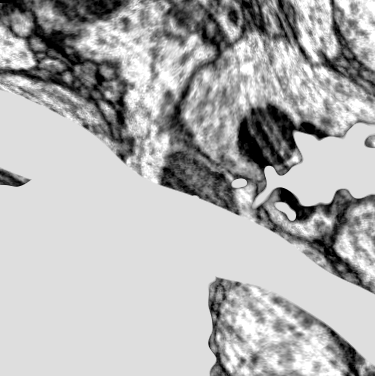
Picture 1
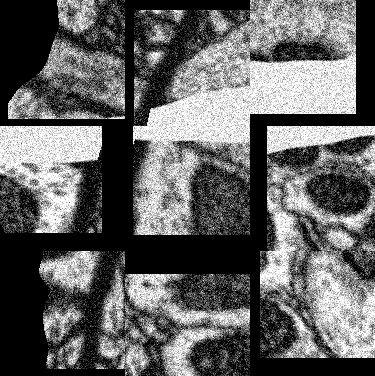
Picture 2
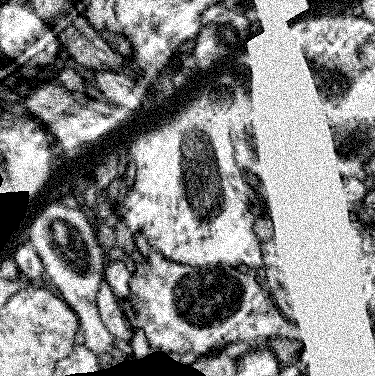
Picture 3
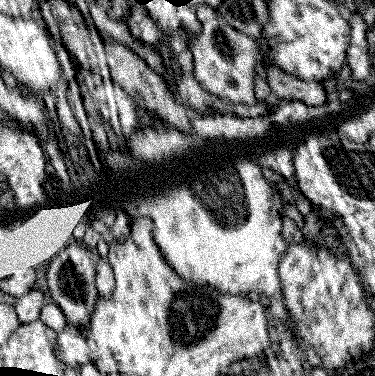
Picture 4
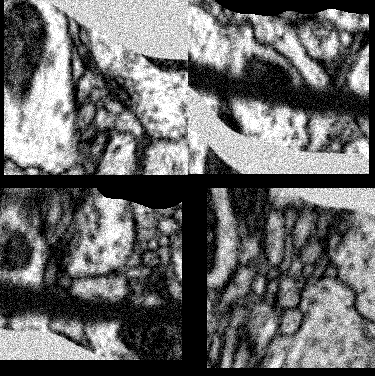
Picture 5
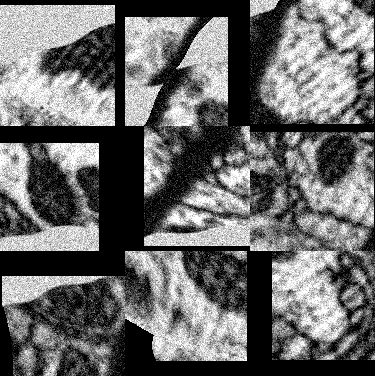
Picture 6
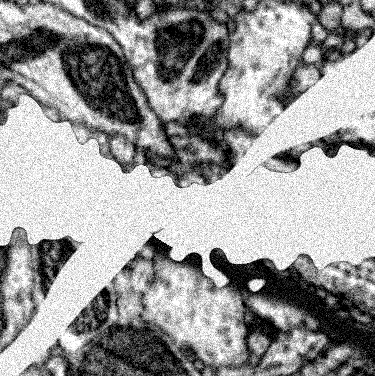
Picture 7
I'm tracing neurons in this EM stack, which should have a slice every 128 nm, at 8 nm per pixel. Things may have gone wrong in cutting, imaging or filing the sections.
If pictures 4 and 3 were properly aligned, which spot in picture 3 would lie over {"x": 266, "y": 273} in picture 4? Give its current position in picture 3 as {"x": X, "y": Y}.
{"x": 255, "y": 260}

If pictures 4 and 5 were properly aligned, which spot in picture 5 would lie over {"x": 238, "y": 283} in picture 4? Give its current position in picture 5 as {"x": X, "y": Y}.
{"x": 17, "y": 154}

